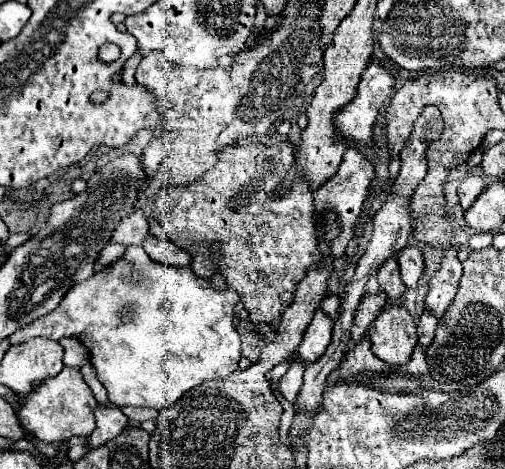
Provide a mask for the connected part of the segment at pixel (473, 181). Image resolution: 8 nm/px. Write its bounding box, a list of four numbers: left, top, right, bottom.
[459,174,485,210]

